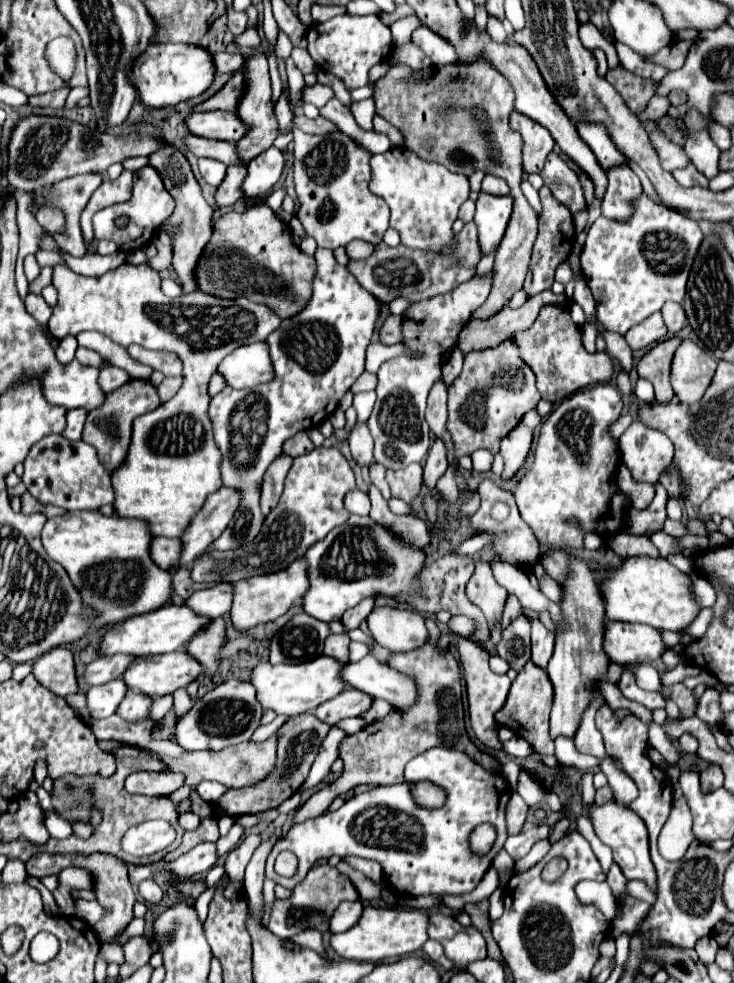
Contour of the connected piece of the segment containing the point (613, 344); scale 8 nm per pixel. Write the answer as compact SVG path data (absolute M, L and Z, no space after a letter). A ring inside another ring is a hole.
M604 331L602 335L606 339L608 355L616 357L620 361L620 365L624 367L624 371L630 373L632 371L632 349L628 347L626 339L622 335L618 335L618 333L612 333L612 331Z

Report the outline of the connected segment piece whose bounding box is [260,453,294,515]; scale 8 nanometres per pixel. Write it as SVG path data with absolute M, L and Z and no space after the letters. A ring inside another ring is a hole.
M282 453L282 455L276 457L274 463L268 467L268 471L266 471L266 475L264 475L262 499L260 499L260 505L262 505L262 513L264 513L264 515L268 515L268 513L276 507L276 503L278 503L278 499L280 499L280 495L282 495L284 477L286 477L286 473L290 471L292 461L294 461L294 459L292 459L290 455Z

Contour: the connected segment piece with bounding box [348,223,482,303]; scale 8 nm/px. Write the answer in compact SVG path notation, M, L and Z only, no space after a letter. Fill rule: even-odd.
M466 223L460 233L454 235L456 247L452 251L420 251L410 247L388 247L386 243L378 243L374 253L362 261L350 261L348 271L356 277L356 281L372 293L382 303L390 303L396 297L406 297L412 301L424 301L434 295L448 293L456 289L460 283L468 281L476 273L476 265L480 261L480 245L474 223Z

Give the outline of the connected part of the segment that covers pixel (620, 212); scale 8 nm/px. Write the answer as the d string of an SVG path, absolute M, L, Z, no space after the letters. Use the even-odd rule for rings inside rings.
M612 167L606 171L608 191L602 199L602 215L608 219L628 219L630 203L642 193L638 175L630 167Z

